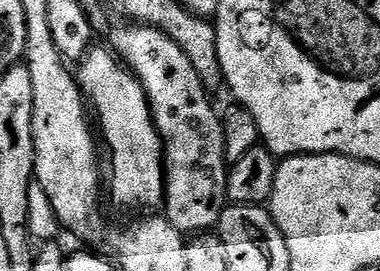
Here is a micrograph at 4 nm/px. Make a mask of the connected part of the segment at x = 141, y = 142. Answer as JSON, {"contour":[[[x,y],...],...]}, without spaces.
{"contour":[[[93,47],[79,62],[78,84],[94,117],[100,120],[98,133],[102,141],[104,136],[112,156],[108,173],[106,169],[107,196],[109,193],[120,209],[159,210],[164,203],[164,141],[156,130],[140,81],[111,48]]]}

